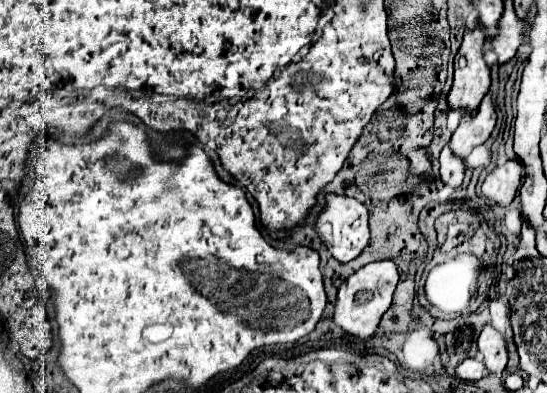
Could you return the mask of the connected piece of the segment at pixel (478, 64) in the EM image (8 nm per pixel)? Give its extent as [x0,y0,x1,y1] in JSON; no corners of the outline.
[447,29,491,113]

